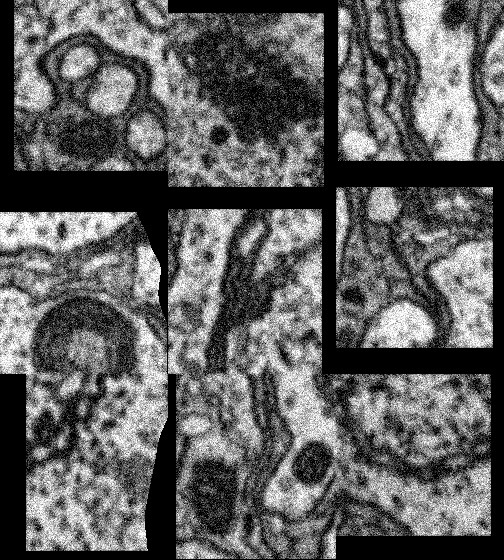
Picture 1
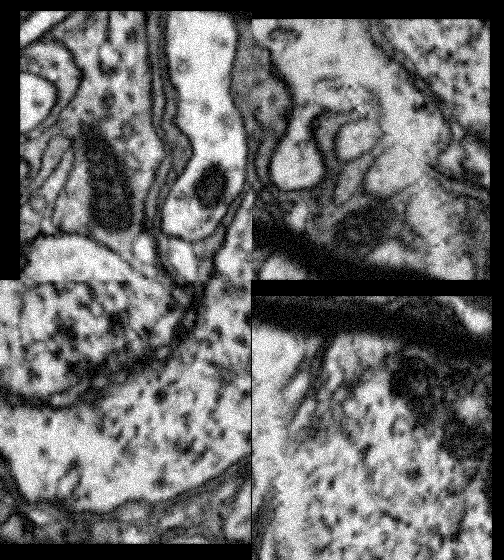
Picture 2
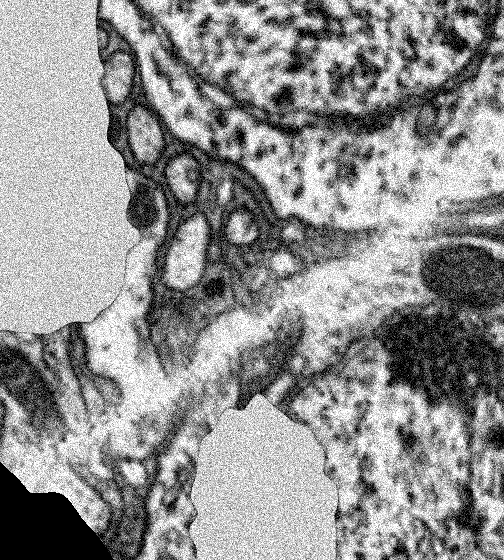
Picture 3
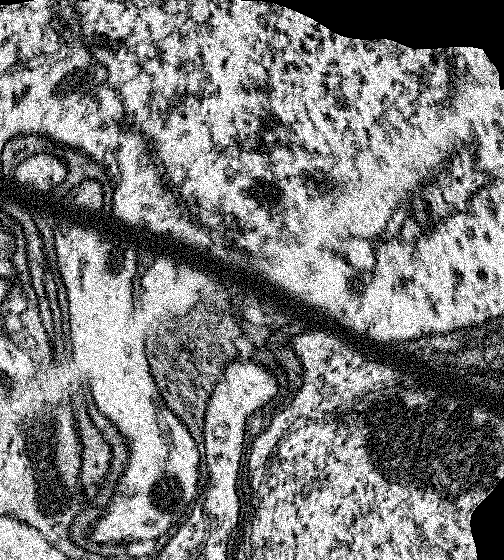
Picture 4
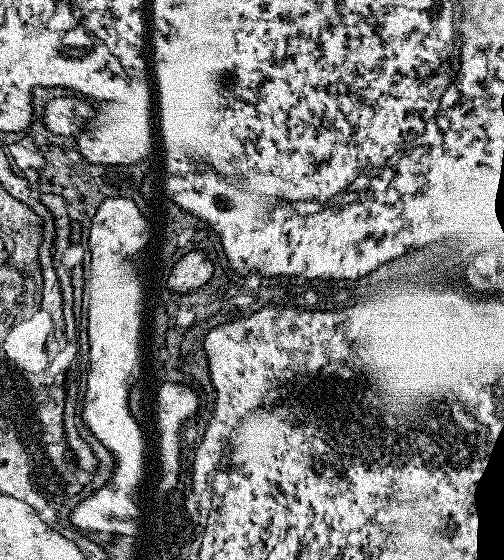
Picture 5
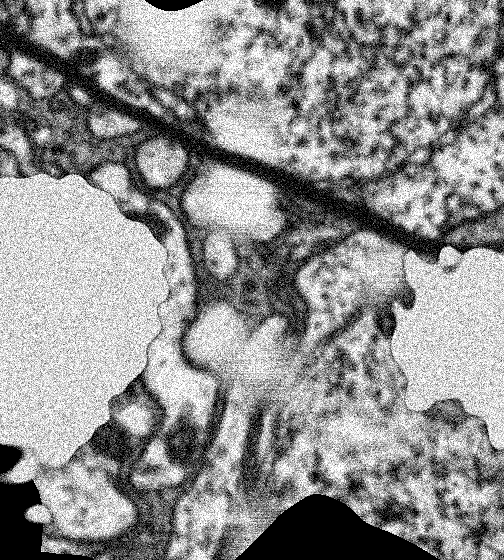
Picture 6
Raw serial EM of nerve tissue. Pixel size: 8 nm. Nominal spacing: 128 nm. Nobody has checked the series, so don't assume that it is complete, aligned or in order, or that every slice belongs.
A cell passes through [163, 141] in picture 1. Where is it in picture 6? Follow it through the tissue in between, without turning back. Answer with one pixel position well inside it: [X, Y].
[160, 163]

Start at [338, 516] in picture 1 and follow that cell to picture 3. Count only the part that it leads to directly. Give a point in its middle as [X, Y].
[183, 178]

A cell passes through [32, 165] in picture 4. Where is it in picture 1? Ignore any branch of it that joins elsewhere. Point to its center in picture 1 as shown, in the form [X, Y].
[82, 61]

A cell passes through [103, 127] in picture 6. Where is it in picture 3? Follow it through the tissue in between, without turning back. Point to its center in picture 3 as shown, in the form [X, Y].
[115, 79]

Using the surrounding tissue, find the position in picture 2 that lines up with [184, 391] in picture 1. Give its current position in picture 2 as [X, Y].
[99, 98]

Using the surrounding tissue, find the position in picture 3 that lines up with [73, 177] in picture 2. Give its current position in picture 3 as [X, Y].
[18, 426]

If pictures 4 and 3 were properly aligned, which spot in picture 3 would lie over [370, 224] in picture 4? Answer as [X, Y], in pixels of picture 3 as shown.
[366, 131]

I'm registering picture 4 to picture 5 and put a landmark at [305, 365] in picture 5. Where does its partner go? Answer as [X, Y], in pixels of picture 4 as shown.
[384, 376]

